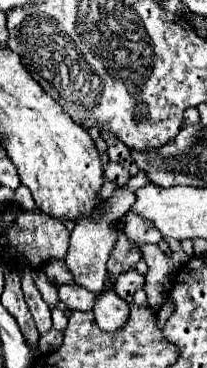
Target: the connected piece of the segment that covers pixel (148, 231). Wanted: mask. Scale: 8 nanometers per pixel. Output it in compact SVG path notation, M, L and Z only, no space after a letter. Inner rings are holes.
M125 214L125 234L129 240L133 240L139 248L143 244L149 242L159 242L163 236L159 234L159 230L155 230L155 226L151 226L151 222L147 222L145 218L139 218L139 214Z

